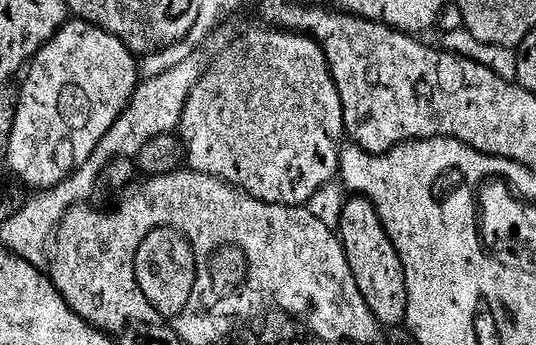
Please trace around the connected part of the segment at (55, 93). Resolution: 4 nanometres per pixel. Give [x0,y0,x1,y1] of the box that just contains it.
[18,19,138,113]

